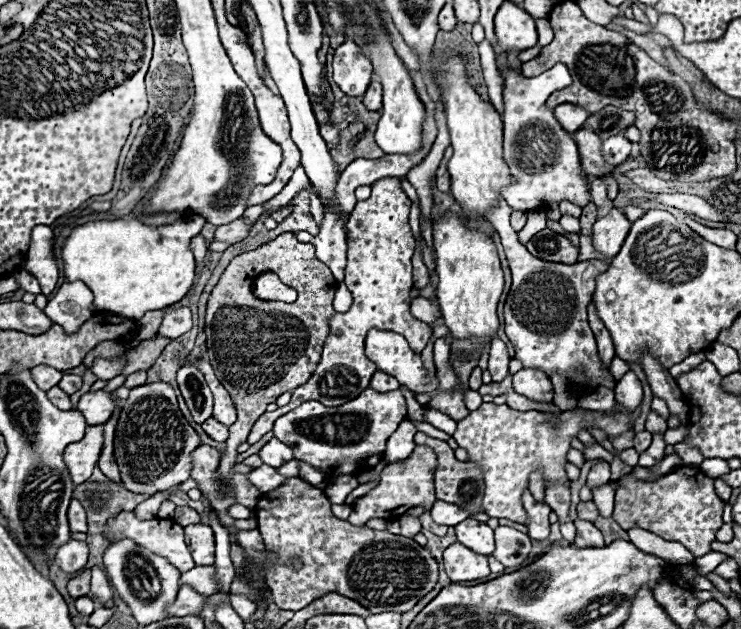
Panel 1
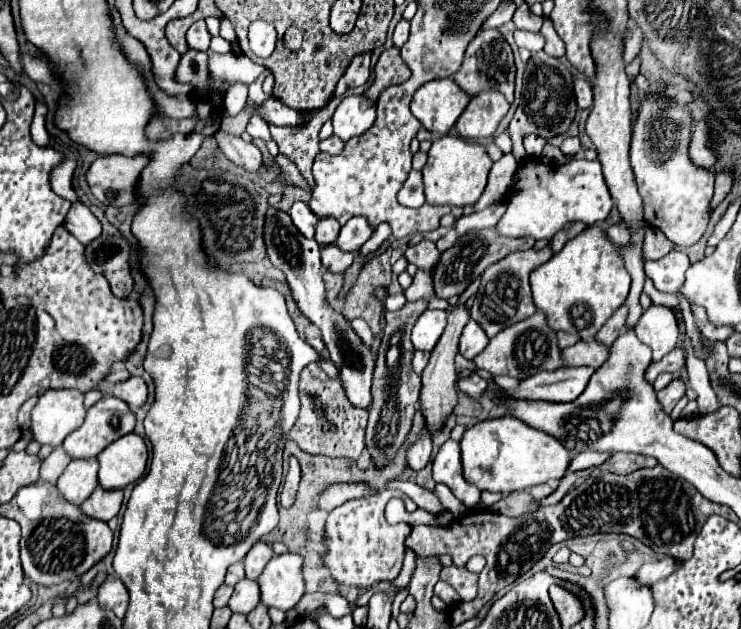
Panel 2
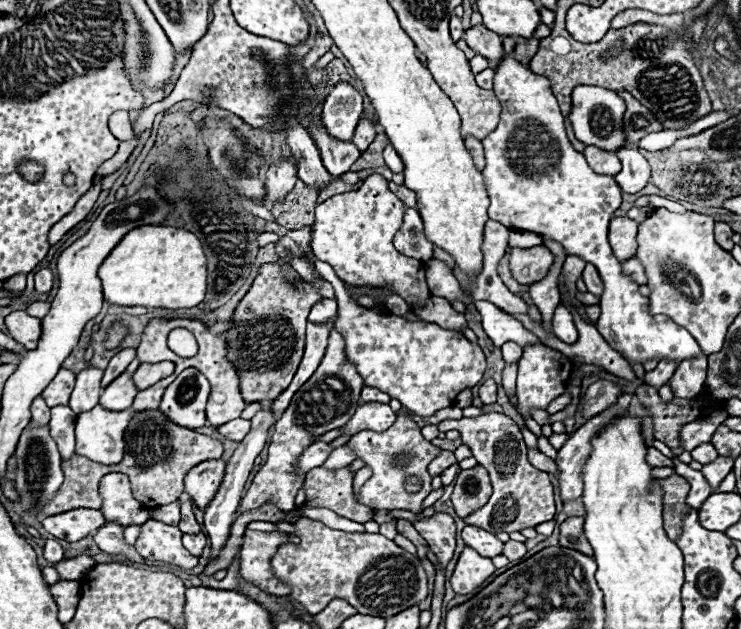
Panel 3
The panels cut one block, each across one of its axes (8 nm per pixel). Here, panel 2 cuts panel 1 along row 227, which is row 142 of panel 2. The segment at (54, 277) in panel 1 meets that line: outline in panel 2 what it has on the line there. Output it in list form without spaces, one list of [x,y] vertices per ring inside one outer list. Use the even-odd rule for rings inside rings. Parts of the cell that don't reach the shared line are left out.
[[[38,102],[38,104],[36,104],[36,114],[34,114],[30,132],[32,132],[32,138],[36,140],[36,144],[40,144],[40,146],[50,144],[48,130],[46,130],[46,114],[48,114],[48,108],[44,106],[44,102]]]

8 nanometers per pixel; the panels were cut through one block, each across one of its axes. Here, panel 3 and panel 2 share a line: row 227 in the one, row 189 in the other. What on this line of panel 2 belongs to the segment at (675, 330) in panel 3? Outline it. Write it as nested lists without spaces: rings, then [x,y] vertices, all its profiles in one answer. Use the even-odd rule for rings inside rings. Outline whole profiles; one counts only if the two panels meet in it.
[[[536,156],[522,158],[504,198],[506,212],[498,220],[496,230],[508,238],[532,236],[534,240],[550,240],[558,230],[572,222],[592,226],[606,220],[612,208],[612,196],[604,182],[600,162],[590,162],[586,158],[576,158],[562,166],[552,166]]]

